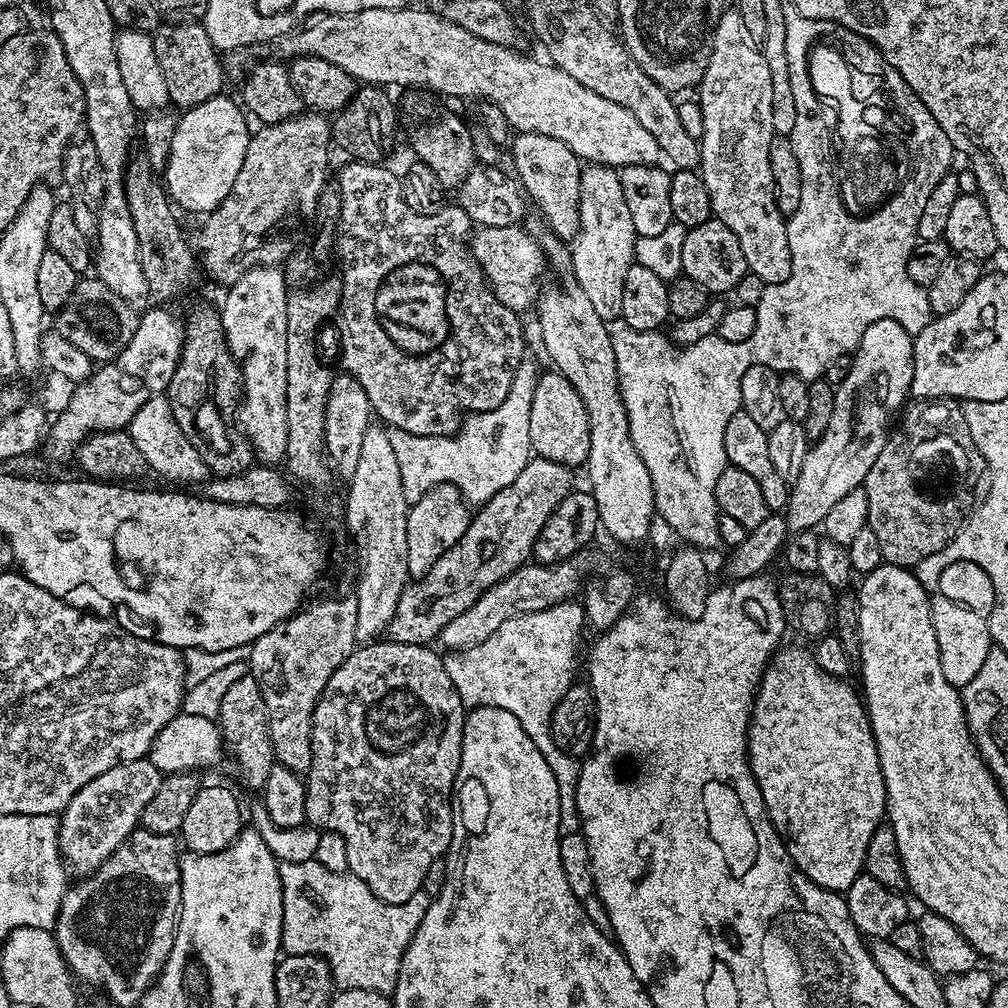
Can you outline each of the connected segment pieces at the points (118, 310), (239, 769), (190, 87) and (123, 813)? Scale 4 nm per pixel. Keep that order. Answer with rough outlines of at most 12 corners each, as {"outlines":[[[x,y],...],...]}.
{"outlines":[[[99,278],[77,279],[55,317],[93,362],[112,360],[140,316]],[[247,674],[222,697],[227,755],[248,788],[274,763],[268,711]],[[200,22],[152,36],[169,101],[180,110],[221,95],[224,68]],[[114,766],[61,812],[59,848],[79,877],[139,825],[164,774]]]}

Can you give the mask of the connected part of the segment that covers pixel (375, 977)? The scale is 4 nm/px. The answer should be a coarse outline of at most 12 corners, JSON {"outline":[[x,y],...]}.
{"outline":[[315,859],[280,864],[280,947],[337,989],[395,992],[433,897],[387,904]]}

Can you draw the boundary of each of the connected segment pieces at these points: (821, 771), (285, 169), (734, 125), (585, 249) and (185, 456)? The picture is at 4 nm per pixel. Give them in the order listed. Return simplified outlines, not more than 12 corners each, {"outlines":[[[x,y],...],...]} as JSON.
{"outlines":[[[804,648],[748,765],[793,865],[847,893],[886,816],[861,693]],[[327,115],[251,133],[230,194],[203,217],[198,260],[223,286],[280,266],[271,236],[315,213]],[[726,9],[698,86],[712,215],[766,286],[792,269],[770,66]],[[582,171],[570,276],[620,320],[636,238],[619,171]],[[167,395],[129,422],[149,469],[176,486],[203,485],[202,454],[174,422]]]}

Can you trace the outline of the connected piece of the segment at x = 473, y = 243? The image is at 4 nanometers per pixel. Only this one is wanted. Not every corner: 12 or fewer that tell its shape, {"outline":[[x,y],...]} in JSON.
{"outline":[[520,224],[477,227],[470,251],[492,292],[524,314],[546,257]]}

